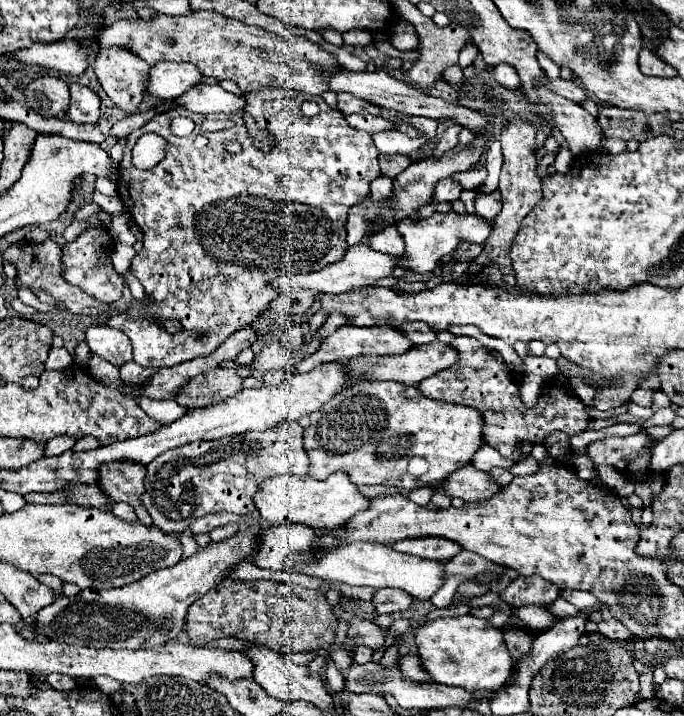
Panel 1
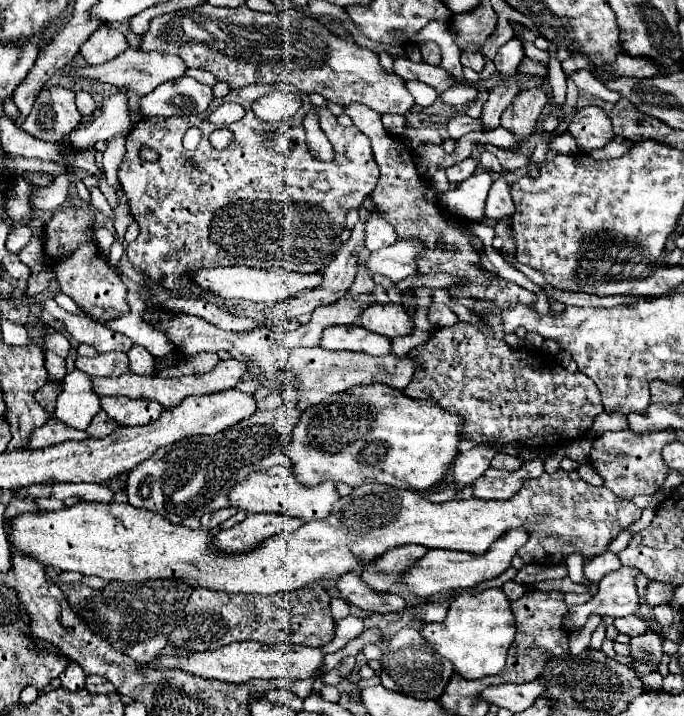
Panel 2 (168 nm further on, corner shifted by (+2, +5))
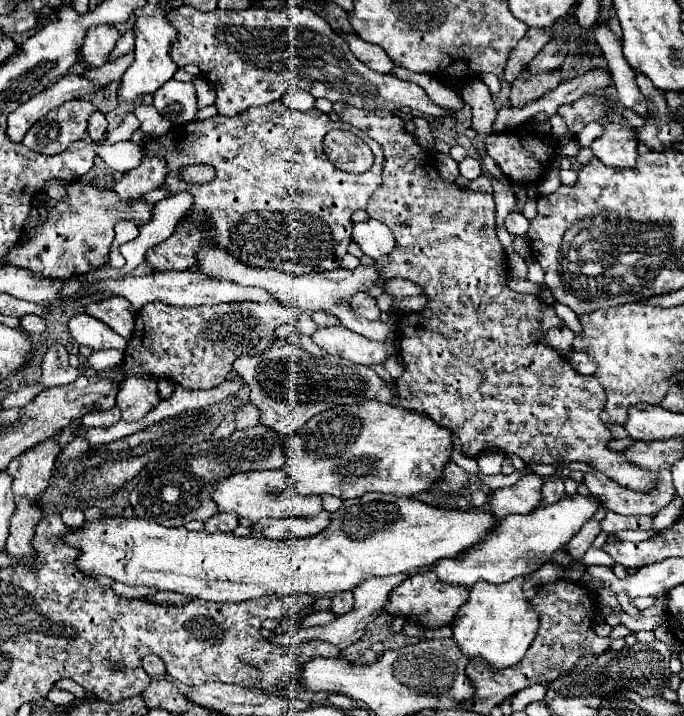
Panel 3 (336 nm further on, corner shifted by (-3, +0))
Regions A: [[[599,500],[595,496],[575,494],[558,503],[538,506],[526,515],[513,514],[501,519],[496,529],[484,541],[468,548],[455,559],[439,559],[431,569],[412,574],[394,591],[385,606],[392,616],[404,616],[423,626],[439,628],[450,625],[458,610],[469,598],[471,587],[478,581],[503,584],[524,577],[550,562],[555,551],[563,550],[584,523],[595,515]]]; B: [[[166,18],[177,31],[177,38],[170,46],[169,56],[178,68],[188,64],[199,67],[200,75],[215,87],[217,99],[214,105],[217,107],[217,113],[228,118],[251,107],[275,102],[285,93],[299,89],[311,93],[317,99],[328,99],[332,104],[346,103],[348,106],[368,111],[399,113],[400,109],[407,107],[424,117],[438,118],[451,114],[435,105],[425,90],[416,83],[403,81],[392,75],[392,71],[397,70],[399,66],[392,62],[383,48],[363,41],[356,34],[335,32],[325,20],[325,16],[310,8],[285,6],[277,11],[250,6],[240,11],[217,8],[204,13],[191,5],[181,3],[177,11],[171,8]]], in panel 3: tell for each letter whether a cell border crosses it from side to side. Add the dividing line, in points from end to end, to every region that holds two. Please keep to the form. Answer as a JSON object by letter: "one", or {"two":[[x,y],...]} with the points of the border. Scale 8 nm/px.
{"A":{"two":[[431,569],[442,582],[455,586],[467,586],[469,588]]},"B":{"two":[[343,34],[350,49],[363,62],[375,70],[391,74]]}}

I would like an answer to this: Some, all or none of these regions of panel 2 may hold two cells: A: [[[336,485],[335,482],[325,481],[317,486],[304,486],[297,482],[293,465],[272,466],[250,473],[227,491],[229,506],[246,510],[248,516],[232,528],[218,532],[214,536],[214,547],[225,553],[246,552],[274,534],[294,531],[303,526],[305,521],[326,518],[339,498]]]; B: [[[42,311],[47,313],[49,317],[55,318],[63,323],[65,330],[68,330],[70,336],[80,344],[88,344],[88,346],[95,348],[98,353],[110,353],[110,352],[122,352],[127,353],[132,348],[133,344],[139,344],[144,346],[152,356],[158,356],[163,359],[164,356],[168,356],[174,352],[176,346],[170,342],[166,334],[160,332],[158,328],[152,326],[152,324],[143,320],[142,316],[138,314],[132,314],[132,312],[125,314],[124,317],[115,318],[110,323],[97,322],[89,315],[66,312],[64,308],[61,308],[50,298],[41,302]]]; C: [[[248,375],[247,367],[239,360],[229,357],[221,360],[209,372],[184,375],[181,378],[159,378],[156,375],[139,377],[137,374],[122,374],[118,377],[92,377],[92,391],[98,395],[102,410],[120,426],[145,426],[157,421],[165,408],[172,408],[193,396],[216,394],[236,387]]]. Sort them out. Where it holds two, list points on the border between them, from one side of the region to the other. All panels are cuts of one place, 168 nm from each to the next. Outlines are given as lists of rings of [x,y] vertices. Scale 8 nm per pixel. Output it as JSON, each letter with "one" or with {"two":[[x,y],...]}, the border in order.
{"A":{"two":[[248,513],[278,512],[300,517],[304,521]]},"B":{"two":[[107,324],[112,329],[127,335],[133,343]]},"C":{"two":[[100,399],[105,395],[152,398],[164,408]]}}

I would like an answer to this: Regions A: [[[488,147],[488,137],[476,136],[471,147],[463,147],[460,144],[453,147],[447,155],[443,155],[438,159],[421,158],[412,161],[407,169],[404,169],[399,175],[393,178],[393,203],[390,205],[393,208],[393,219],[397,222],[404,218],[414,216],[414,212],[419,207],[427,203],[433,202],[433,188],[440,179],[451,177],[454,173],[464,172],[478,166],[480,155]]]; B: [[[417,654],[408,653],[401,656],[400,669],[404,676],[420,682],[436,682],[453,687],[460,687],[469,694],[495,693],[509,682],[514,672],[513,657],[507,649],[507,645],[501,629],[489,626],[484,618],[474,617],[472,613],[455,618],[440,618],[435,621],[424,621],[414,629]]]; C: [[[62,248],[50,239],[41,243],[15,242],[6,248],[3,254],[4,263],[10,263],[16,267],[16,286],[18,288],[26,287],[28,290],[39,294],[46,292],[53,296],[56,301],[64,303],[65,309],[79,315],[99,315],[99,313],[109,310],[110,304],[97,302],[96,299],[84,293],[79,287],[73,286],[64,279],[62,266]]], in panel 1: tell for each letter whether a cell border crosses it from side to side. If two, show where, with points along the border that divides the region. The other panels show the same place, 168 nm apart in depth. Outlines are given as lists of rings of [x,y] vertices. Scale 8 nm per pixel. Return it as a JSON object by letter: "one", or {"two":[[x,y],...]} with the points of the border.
{"A":"one","B":{"two":[[417,654],[420,668],[431,681]]},"C":"one"}

